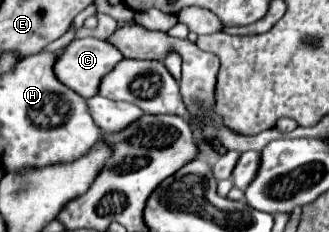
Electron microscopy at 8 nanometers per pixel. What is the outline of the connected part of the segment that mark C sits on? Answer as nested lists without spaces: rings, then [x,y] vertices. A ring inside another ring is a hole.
[[[86,37],[86,39],[74,39],[64,49],[64,53],[58,57],[54,69],[56,69],[56,77],[64,85],[68,85],[78,95],[88,99],[88,97],[94,97],[98,93],[98,85],[100,85],[102,77],[106,73],[110,73],[110,69],[114,69],[114,65],[120,63],[122,59],[124,59],[122,53],[110,41],[102,41],[102,39],[96,39],[96,37]]]

